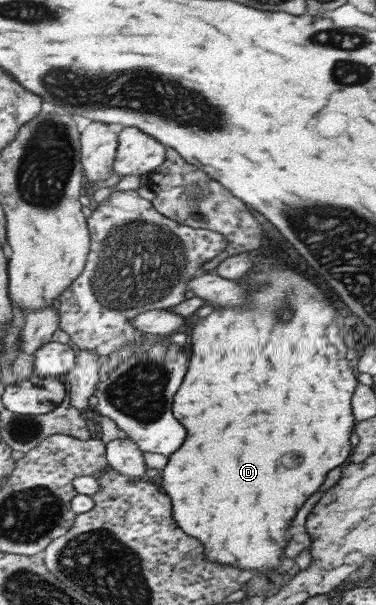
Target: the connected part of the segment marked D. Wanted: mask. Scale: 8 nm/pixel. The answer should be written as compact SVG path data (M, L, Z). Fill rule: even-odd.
M258 264L245 278L251 288L250 300L254 300L254 304L250 304L250 308L244 310L242 307L238 310L224 307L213 310L209 315L200 319L191 330L190 372L186 374L186 384L182 384L182 392L178 392L176 402L174 402L174 416L178 416L178 420L182 420L182 424L186 424L188 438L186 438L186 444L176 454L170 456L170 464L166 466L166 470L163 470L157 480L162 491L168 492L167 495L174 498L172 500L174 518L180 528L203 542L206 557L215 563L234 565L241 569L250 568L255 572L266 573L272 569L281 570L280 556L282 553L285 554L282 550L286 550L290 546L289 540L286 538L288 536L286 530L288 530L292 518L298 514L298 510L304 506L304 502L314 492L318 492L318 488L324 484L328 472L342 466L344 462L347 463L352 454L350 436L352 436L352 432L355 432L354 426L356 426L356 422L354 422L356 417L352 412L352 396L357 391L359 384L356 374L350 366L350 360L348 360L348 346L342 336L338 310L332 306L332 302L328 302L324 292L314 282L310 282L304 274L300 274L294 268L284 266L284 264L269 264L266 270L262 270L262 266ZM284 304L290 304L290 308L294 310L294 318L290 322L278 320L278 308ZM258 406L274 406L276 410L284 410L282 412L284 416L272 418L274 422L268 422L268 418L266 418L266 422L264 422L258 418L258 410L256 410Z

